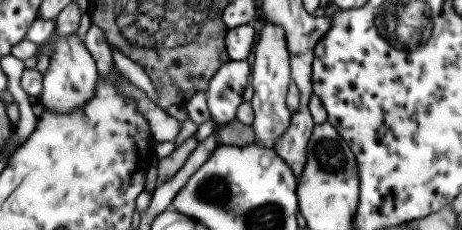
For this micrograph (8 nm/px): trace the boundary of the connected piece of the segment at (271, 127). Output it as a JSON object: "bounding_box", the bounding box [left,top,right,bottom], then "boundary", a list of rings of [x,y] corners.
{"bounding_box":[252,20,295,147],"boundary":[[[264,20],[260,22],[261,39],[256,45],[253,85],[256,89],[252,105],[256,111],[255,133],[259,144],[276,147],[276,143],[289,131],[295,117],[289,110],[289,91],[294,82],[292,77],[292,50],[288,40],[288,31],[283,24]]]}

